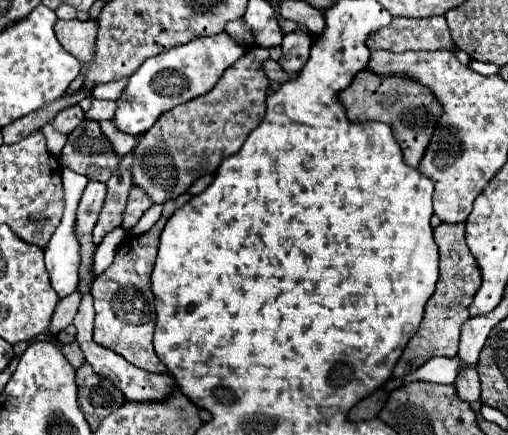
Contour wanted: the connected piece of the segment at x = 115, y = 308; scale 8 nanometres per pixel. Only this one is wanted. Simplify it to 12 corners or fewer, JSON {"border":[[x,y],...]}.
{"border":[[167,219],[127,237],[91,285],[93,341],[167,373],[153,349],[151,271]]}

